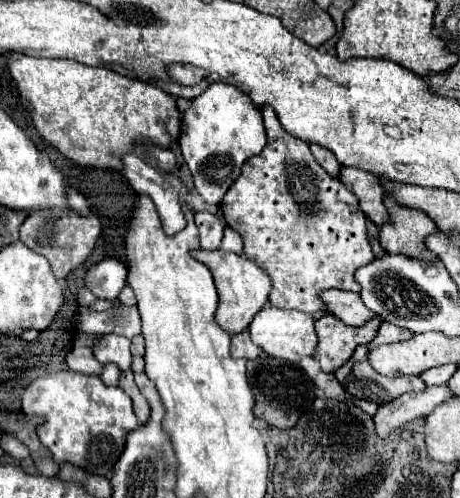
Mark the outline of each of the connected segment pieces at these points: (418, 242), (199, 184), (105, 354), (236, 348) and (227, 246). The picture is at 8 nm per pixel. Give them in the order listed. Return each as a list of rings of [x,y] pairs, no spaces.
[[[384,195],[390,219],[380,227],[380,245],[388,253],[402,253],[418,259],[434,259],[424,245],[430,233],[436,233],[434,221],[420,209],[402,207],[394,195]]]
[[[212,83],[184,113],[184,127],[178,143],[194,177],[196,191],[206,203],[218,205],[230,185],[238,179],[242,163],[266,147],[262,113],[246,93],[226,83]]]
[[[102,335],[92,345],[92,351],[100,363],[116,363],[122,371],[130,369],[130,363],[132,363],[130,339],[122,335]]]
[[[242,331],[242,333],[238,333],[238,335],[232,335],[230,355],[232,355],[234,359],[256,359],[260,353],[262,353],[262,349],[252,343],[248,331]]]
[[[226,227],[220,249],[222,251],[232,251],[232,253],[242,253],[242,239],[240,239],[240,235],[234,229]]]

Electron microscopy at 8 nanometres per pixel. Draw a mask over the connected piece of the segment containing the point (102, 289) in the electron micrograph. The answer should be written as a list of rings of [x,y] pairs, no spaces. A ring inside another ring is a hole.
[[[102,259],[92,265],[84,277],[86,289],[90,289],[100,299],[114,301],[122,287],[126,285],[126,267],[118,259]]]

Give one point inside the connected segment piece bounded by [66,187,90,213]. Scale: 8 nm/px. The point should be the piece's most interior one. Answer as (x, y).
(75, 200)

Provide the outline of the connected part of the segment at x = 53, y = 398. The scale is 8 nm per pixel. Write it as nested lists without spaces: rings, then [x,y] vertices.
[[[68,369],[34,379],[22,395],[22,411],[30,417],[40,417],[36,435],[40,443],[50,449],[52,459],[56,463],[72,463],[80,469],[86,469],[92,475],[102,475],[102,477],[112,475],[112,467],[122,455],[124,439],[128,431],[138,427],[136,415],[132,411],[132,399],[120,387],[108,387],[96,375],[80,375]]]

